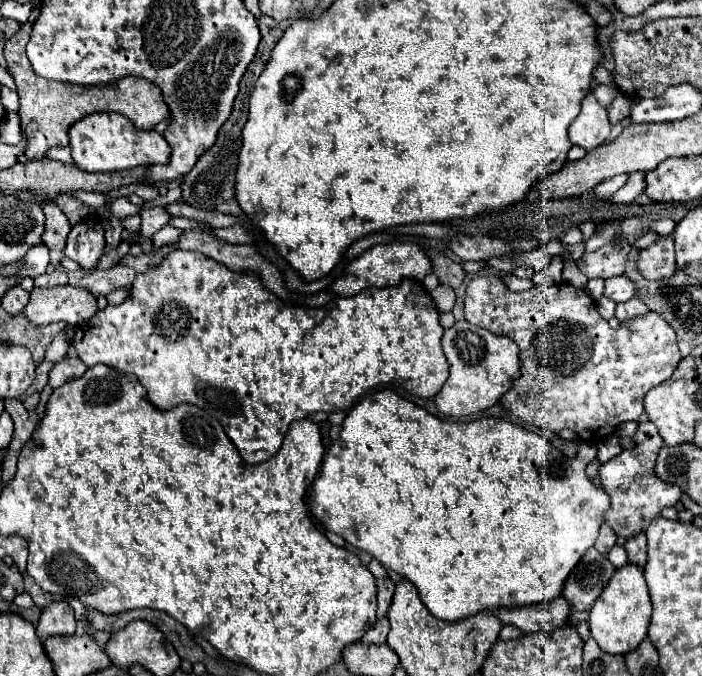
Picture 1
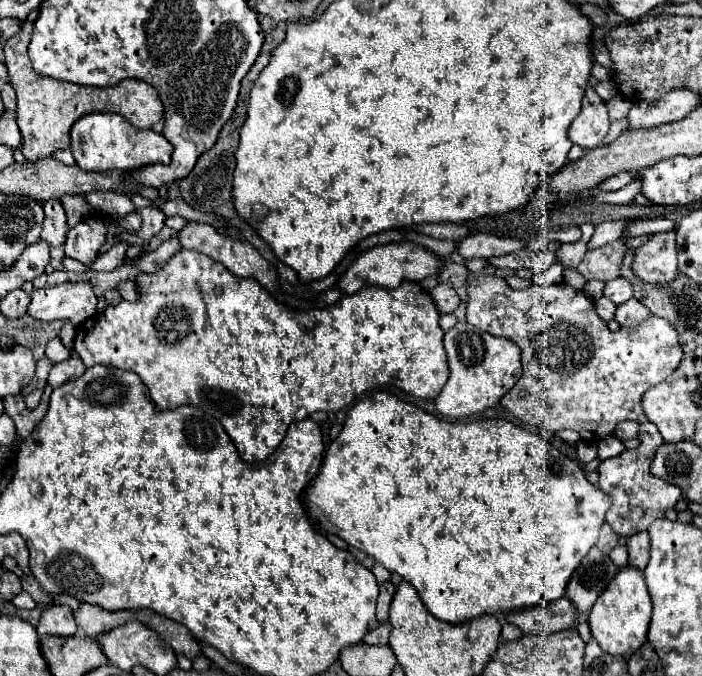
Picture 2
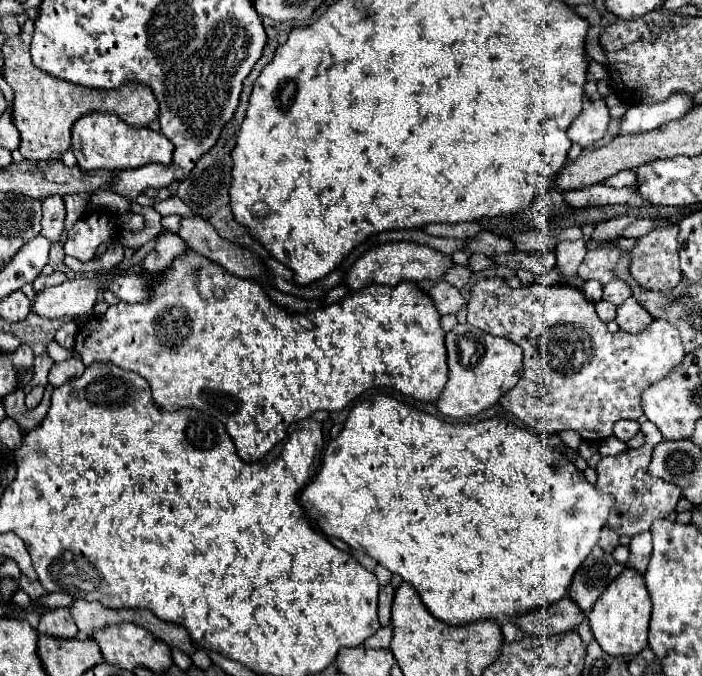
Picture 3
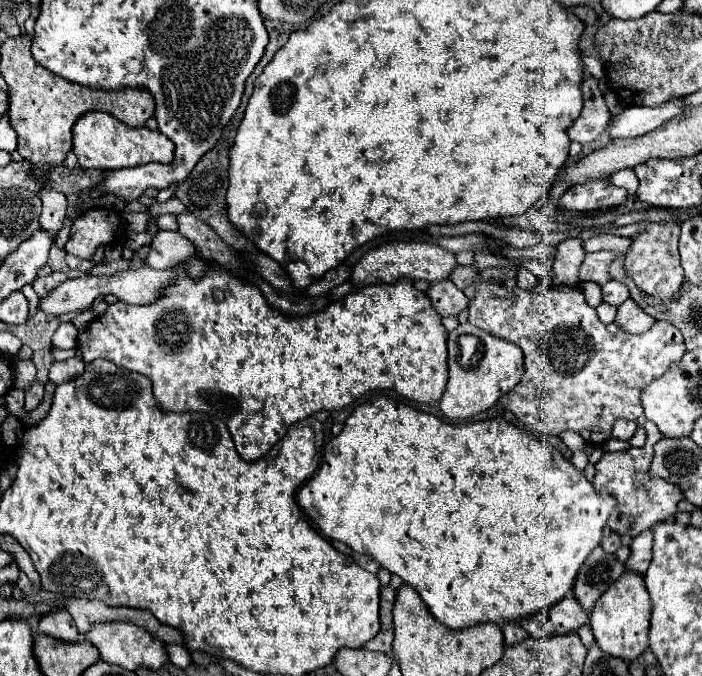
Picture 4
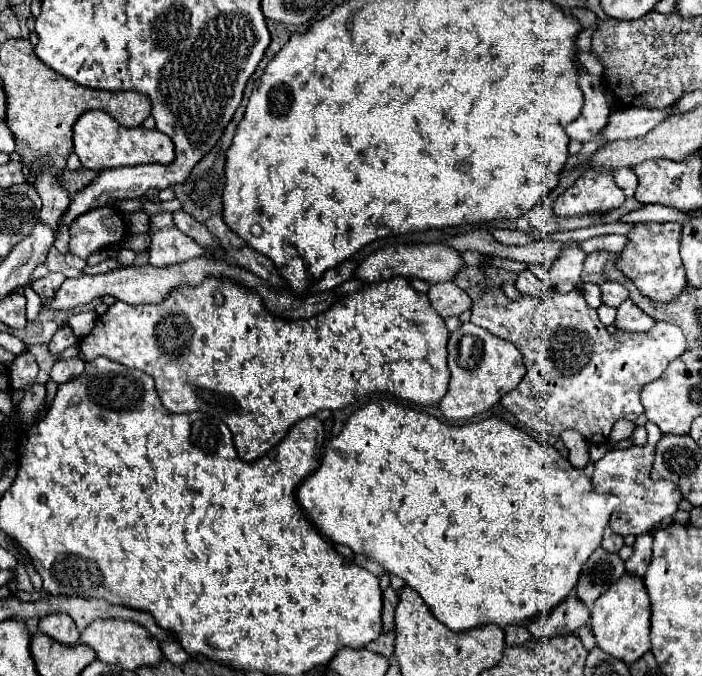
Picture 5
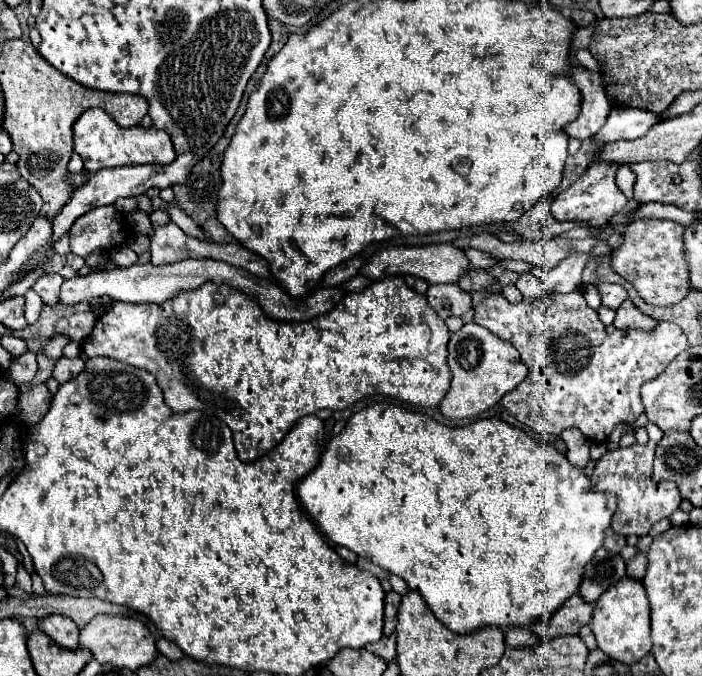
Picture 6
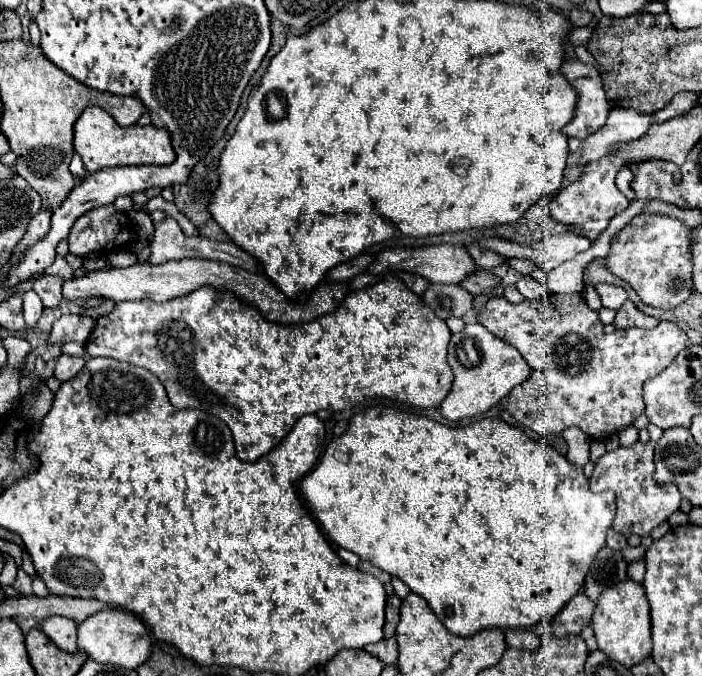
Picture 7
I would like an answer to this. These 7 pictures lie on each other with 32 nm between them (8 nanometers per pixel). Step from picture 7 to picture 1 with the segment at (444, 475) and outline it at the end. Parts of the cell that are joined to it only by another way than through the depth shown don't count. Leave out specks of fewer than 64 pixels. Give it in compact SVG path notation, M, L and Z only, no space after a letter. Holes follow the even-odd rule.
M388 388L372 392L350 410L350 414L342 424L338 440L330 446L320 466L320 472L310 488L308 508L326 526L326 530L340 534L352 546L370 552L386 568L412 580L412 584L416 584L420 592L420 600L436 618L456 622L482 610L496 610L504 606L522 606L522 604L544 604L560 596L564 580L570 574L570 570L578 564L578 560L586 554L586 550L594 546L602 524L602 514L610 506L608 494L588 480L584 468L586 468L584 460L566 458L562 452L552 448L540 434L530 432L522 426L498 418L480 418L474 422L440 420L438 416L426 412L424 408L412 404L410 400L404 400L400 394Z

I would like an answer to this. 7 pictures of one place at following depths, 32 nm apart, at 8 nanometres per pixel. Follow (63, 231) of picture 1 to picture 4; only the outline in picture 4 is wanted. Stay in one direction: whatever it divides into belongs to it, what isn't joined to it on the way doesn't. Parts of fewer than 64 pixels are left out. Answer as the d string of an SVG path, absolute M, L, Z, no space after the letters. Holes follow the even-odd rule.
M46 190L40 194L42 198L42 216L40 216L40 226L48 228L48 232L52 232L52 238L56 240L58 232L62 230L64 218L66 218L66 196Z

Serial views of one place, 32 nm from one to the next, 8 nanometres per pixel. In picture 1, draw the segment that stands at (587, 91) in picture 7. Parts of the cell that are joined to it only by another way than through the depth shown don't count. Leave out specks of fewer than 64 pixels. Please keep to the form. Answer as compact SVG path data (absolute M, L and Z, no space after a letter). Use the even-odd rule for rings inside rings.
M592 94L582 100L582 110L568 128L568 136L572 144L584 148L586 152L602 146L610 136L610 122L606 110L596 102Z

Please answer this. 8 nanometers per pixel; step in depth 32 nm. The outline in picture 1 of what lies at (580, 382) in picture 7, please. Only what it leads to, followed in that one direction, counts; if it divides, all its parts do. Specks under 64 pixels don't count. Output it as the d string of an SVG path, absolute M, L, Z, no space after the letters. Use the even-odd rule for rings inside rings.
M480 276L466 288L464 316L474 326L512 338L520 348L520 378L502 396L502 406L532 426L552 432L570 428L588 444L596 444L614 434L618 424L626 420L638 420L644 412L646 392L668 380L682 360L676 334L662 316L648 312L640 316L640 330L630 330L626 324L614 330L598 314L590 294L570 284L536 284L526 292L510 292L498 276Z

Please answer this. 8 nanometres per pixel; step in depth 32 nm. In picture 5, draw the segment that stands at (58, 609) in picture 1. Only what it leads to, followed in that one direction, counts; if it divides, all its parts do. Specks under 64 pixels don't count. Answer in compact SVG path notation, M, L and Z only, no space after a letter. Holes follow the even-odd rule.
M54 612L54 614L42 616L38 630L62 644L78 644L78 638L80 638L80 632L78 632L74 620L70 616L64 616L64 612Z

